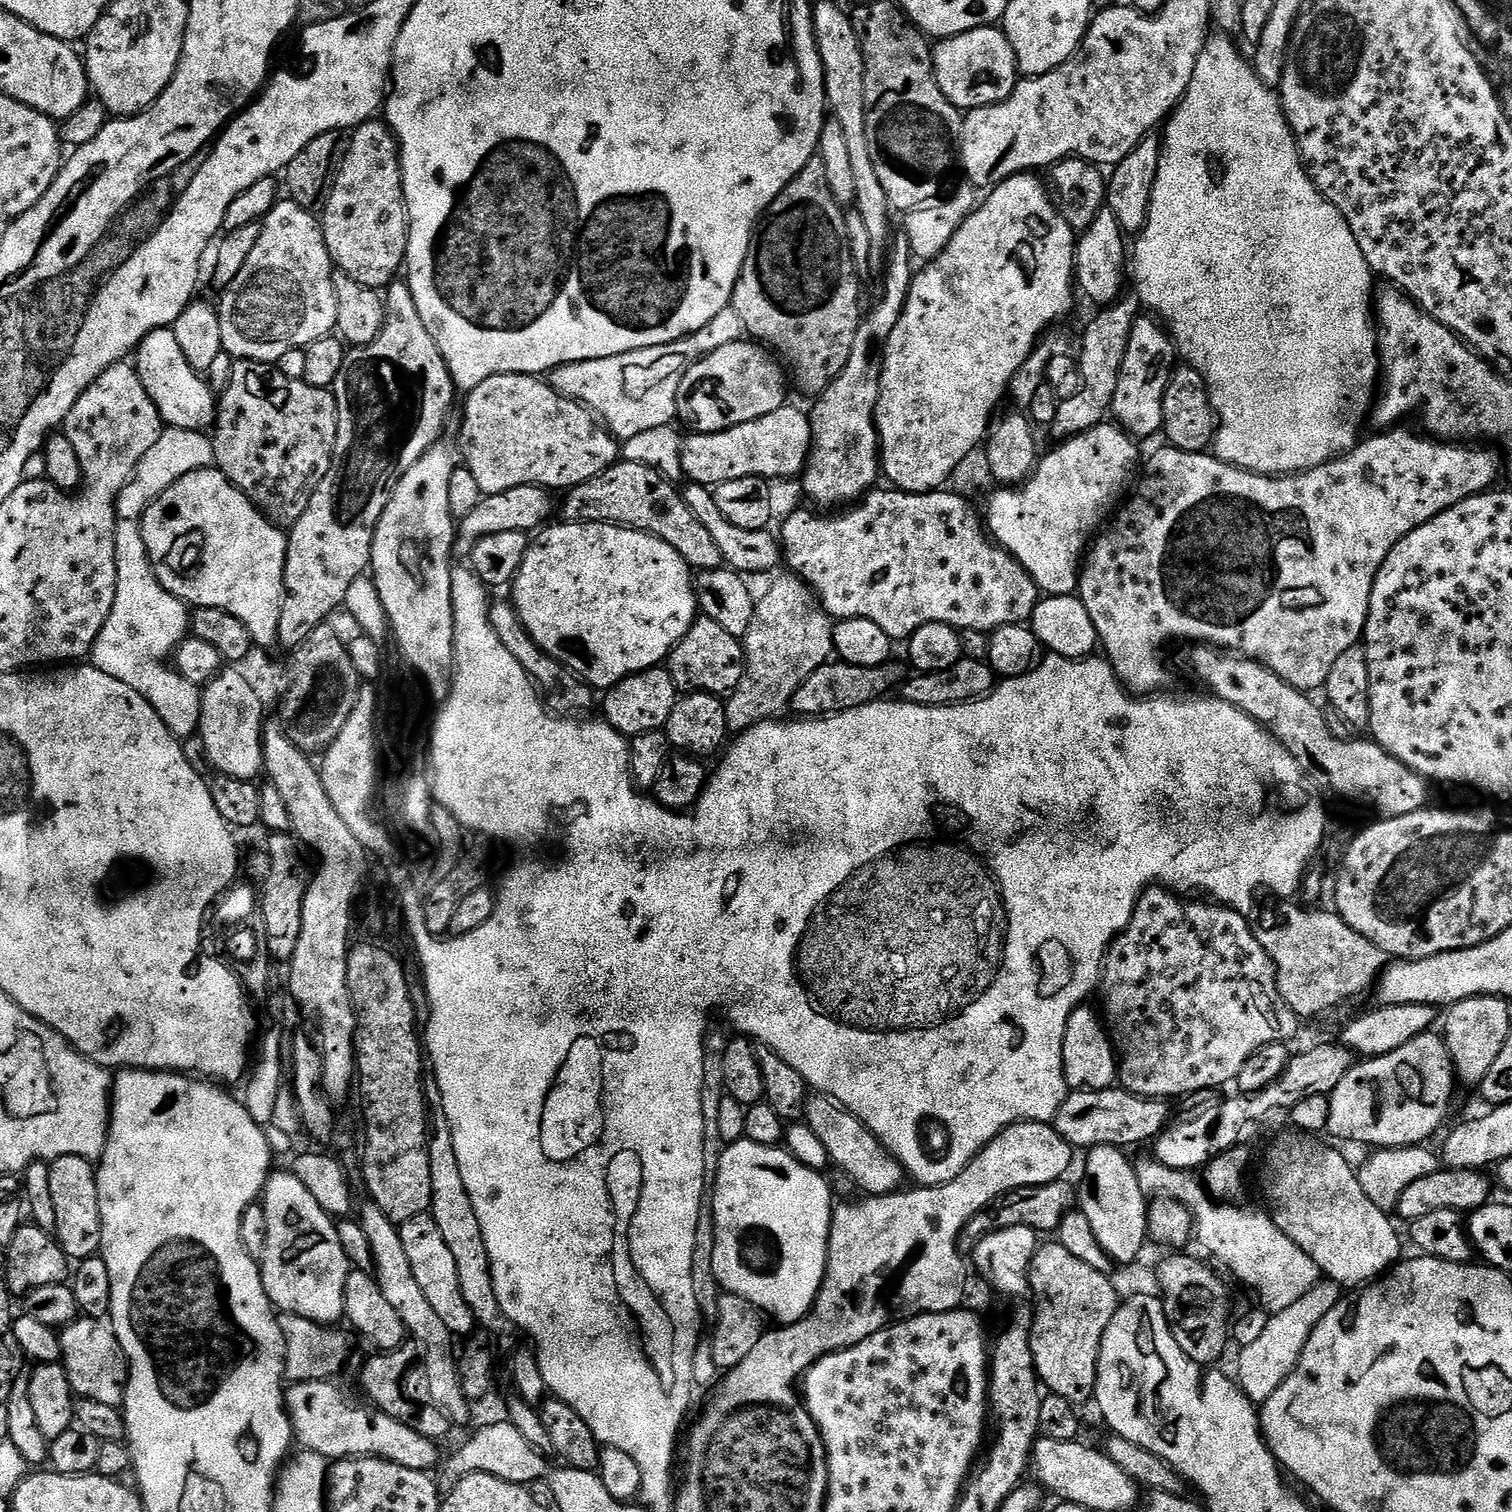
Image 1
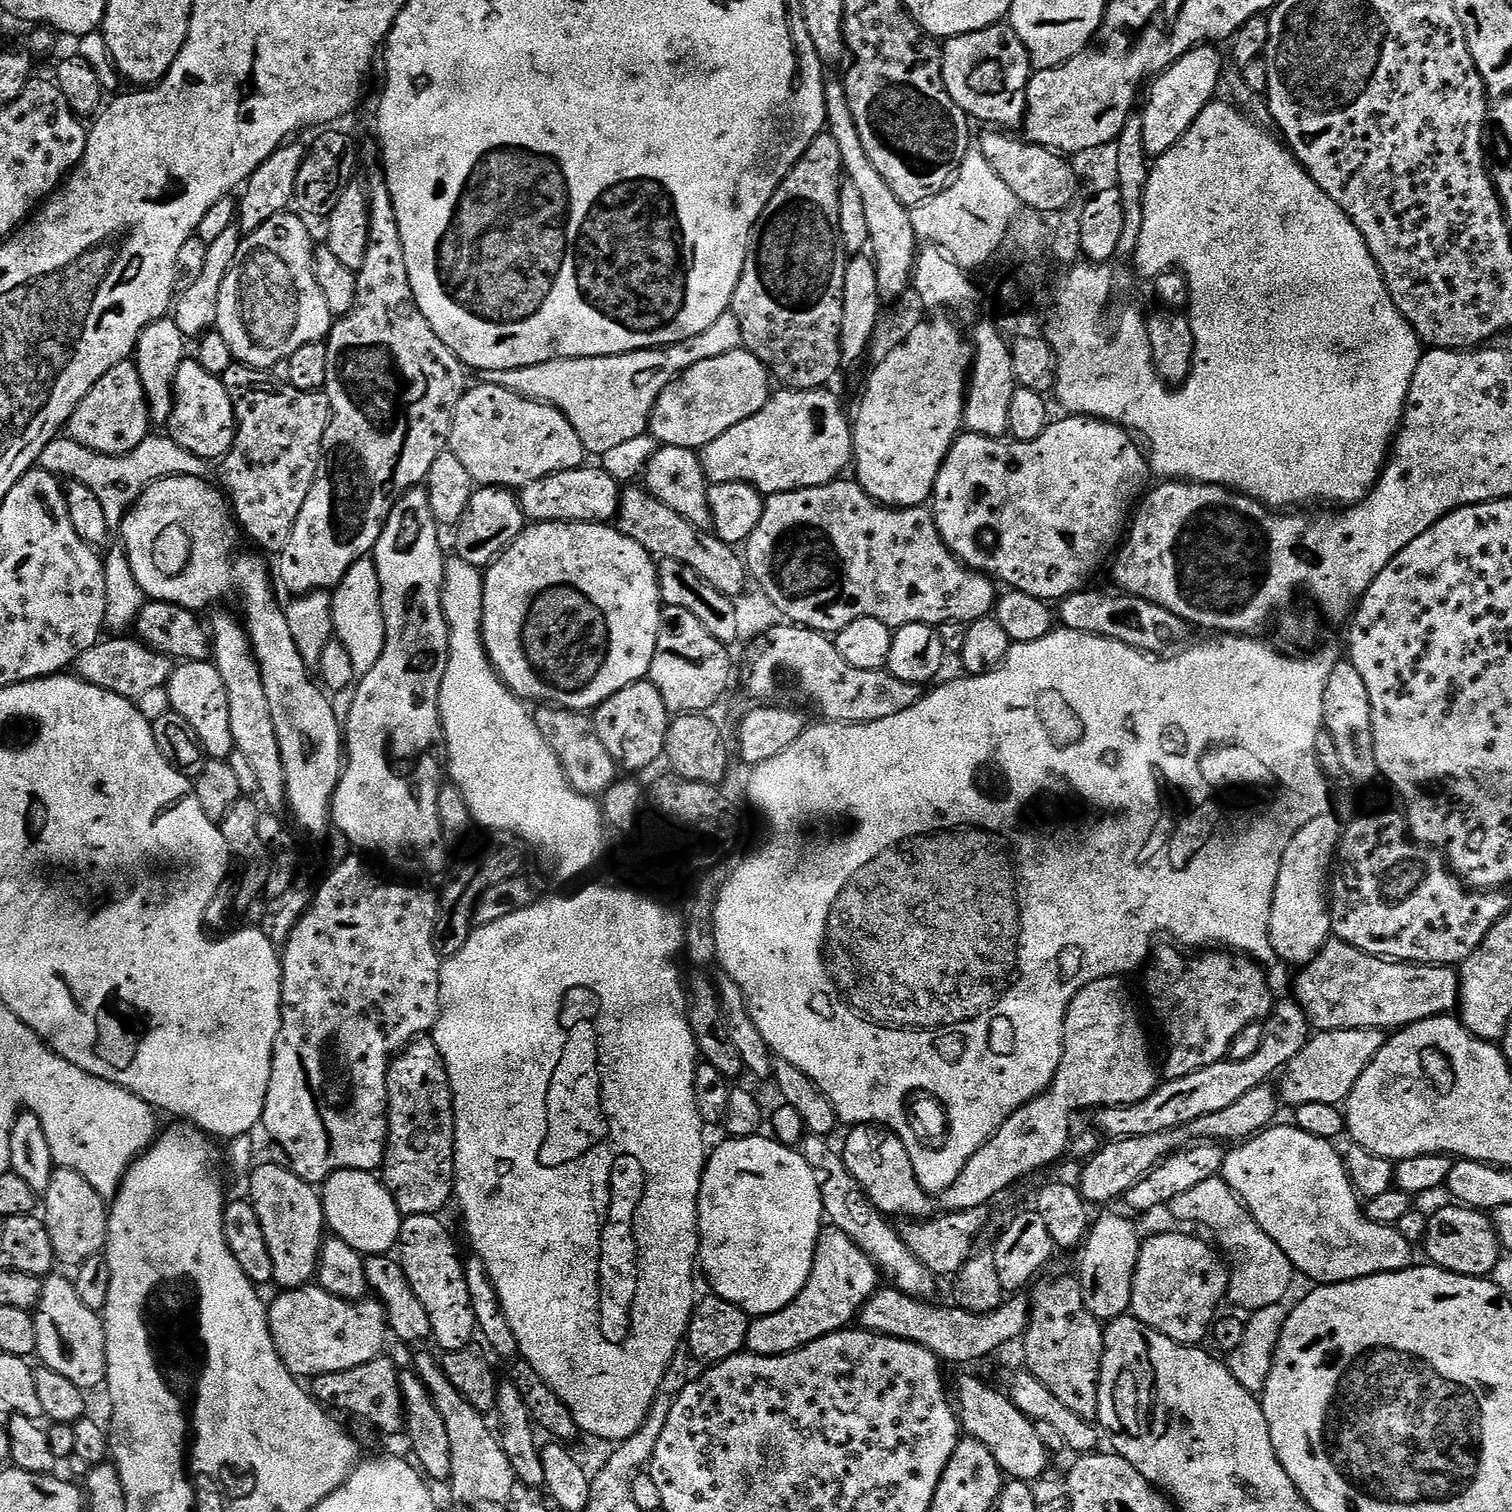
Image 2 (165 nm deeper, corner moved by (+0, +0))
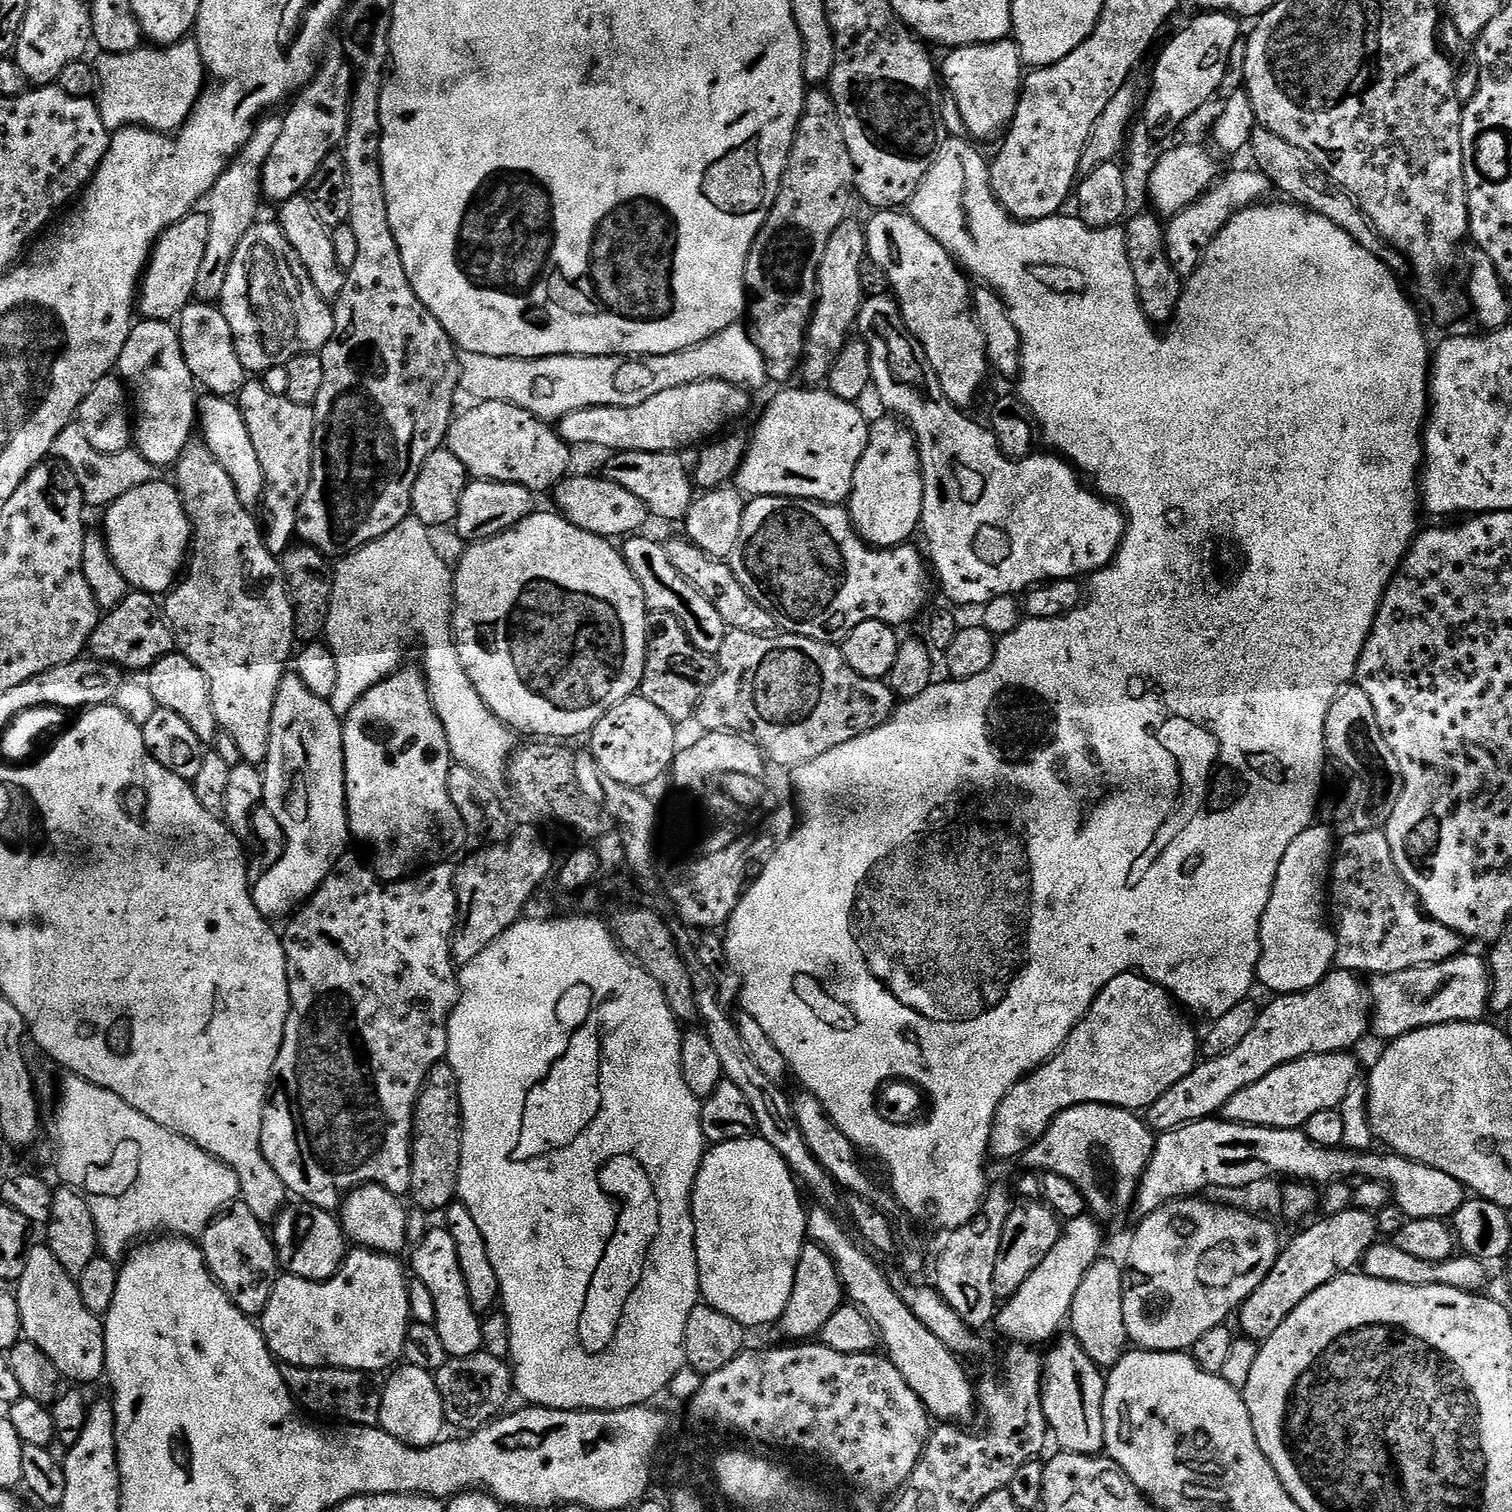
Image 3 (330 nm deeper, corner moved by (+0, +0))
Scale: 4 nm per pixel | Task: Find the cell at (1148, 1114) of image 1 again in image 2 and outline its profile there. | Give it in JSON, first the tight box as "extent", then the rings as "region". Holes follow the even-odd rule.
{"extent":[1095,998,1310,1140],"region":[[[1292,998],[1282,1001],[1281,1004],[1279,1001],[1268,1015],[1266,1035],[1258,1054],[1246,1058],[1246,1062],[1219,1060],[1214,1066],[1206,1066],[1206,1070],[1186,1074],[1186,1078],[1164,1080],[1149,1096],[1142,1098],[1142,1102],[1095,1109],[1095,1127],[1101,1133],[1104,1131],[1105,1137],[1113,1140],[1142,1138],[1146,1134],[1158,1134],[1162,1130],[1181,1128],[1183,1124],[1194,1122],[1206,1114],[1218,1114],[1218,1110],[1226,1110],[1226,1106],[1238,1102],[1238,1098],[1254,1090],[1254,1086],[1269,1083],[1273,1079],[1272,1075],[1275,1077],[1283,1073],[1288,1063],[1307,1046],[1309,1039],[1310,1025],[1304,1007]]]}

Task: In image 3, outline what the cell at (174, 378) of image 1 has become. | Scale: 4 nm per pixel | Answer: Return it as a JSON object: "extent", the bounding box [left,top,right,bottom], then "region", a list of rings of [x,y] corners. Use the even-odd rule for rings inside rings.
{"extent":[198,395,264,510],"region":[[[201,395],[198,400],[198,432],[210,454],[218,458],[222,470],[230,474],[230,482],[234,482],[234,490],[238,490],[238,502],[250,510],[259,509],[264,499],[264,475],[239,403],[227,396]]]}

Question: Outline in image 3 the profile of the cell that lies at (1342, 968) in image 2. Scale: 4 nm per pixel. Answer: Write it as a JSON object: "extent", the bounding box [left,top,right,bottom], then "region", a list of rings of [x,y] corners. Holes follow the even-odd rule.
{"extent":[1370,954,1490,1042],"region":[[[1461,954],[1458,956],[1451,956],[1448,960],[1443,960],[1437,964],[1425,964],[1419,968],[1407,968],[1401,972],[1391,972],[1385,976],[1373,975],[1371,977],[1372,984],[1370,983],[1370,1032],[1374,1037],[1377,1036],[1378,1039],[1384,1040],[1383,1042],[1391,1042],[1397,1040],[1399,1036],[1405,1036],[1410,1034],[1414,1030],[1419,1028],[1429,1028],[1435,1024],[1471,1024],[1473,1022],[1480,1022],[1485,1019],[1484,1012],[1489,1011],[1488,998],[1490,995],[1490,968],[1480,956],[1467,956],[1467,954]]]}

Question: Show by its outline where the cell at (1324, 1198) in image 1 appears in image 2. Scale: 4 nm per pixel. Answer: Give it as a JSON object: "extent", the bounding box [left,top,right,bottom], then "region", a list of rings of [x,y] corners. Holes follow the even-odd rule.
{"extent":[1219,1123,1413,1286],"region":[[[1291,1123],[1279,1124],[1257,1132],[1250,1140],[1229,1147],[1225,1151],[1219,1175],[1240,1197],[1240,1203],[1247,1208],[1254,1222],[1258,1222],[1263,1232],[1278,1242],[1282,1254],[1290,1258],[1293,1269],[1323,1286],[1413,1267],[1413,1245],[1408,1244],[1394,1226],[1376,1224],[1367,1216],[1348,1178],[1344,1156],[1336,1153],[1337,1145],[1330,1140],[1314,1138],[1314,1134],[1306,1134],[1306,1130]]]}

